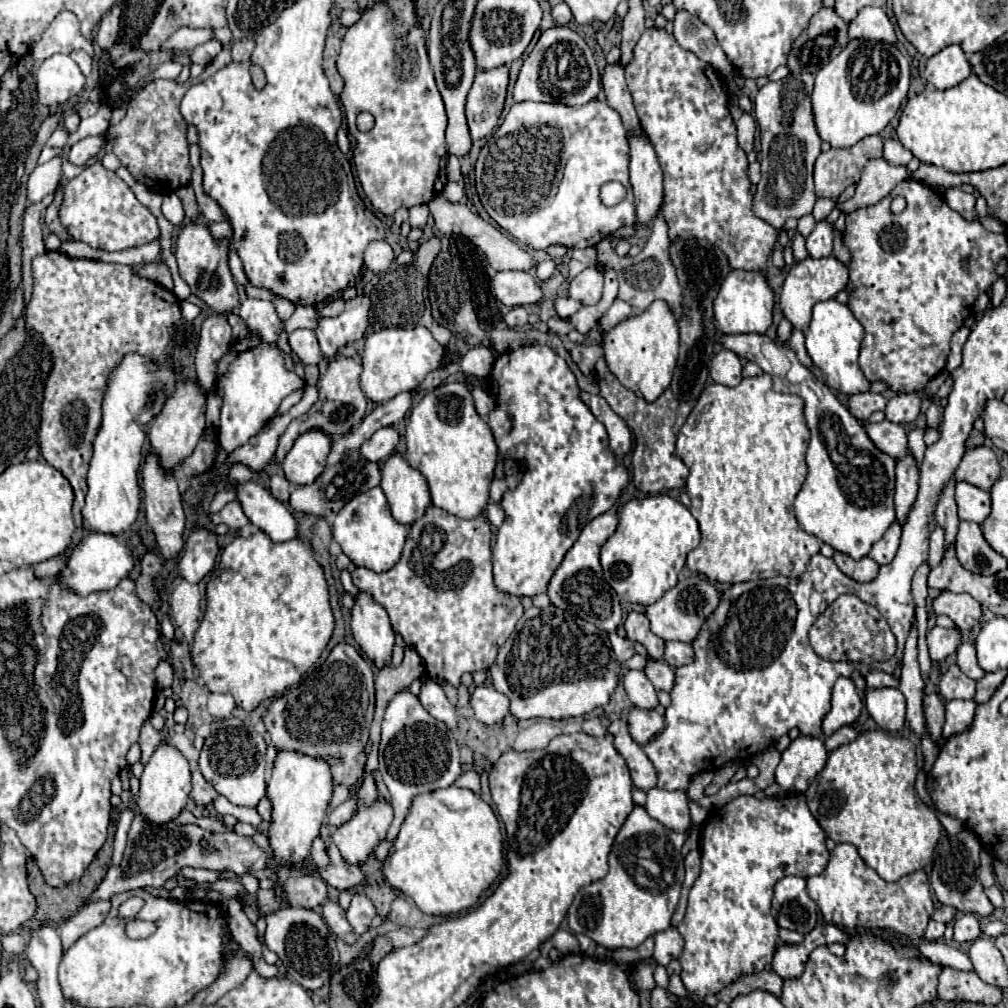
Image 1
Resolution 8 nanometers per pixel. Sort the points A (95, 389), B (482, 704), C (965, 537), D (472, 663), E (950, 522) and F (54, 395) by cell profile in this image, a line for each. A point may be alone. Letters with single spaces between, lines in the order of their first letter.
A F
B
C
D
E

